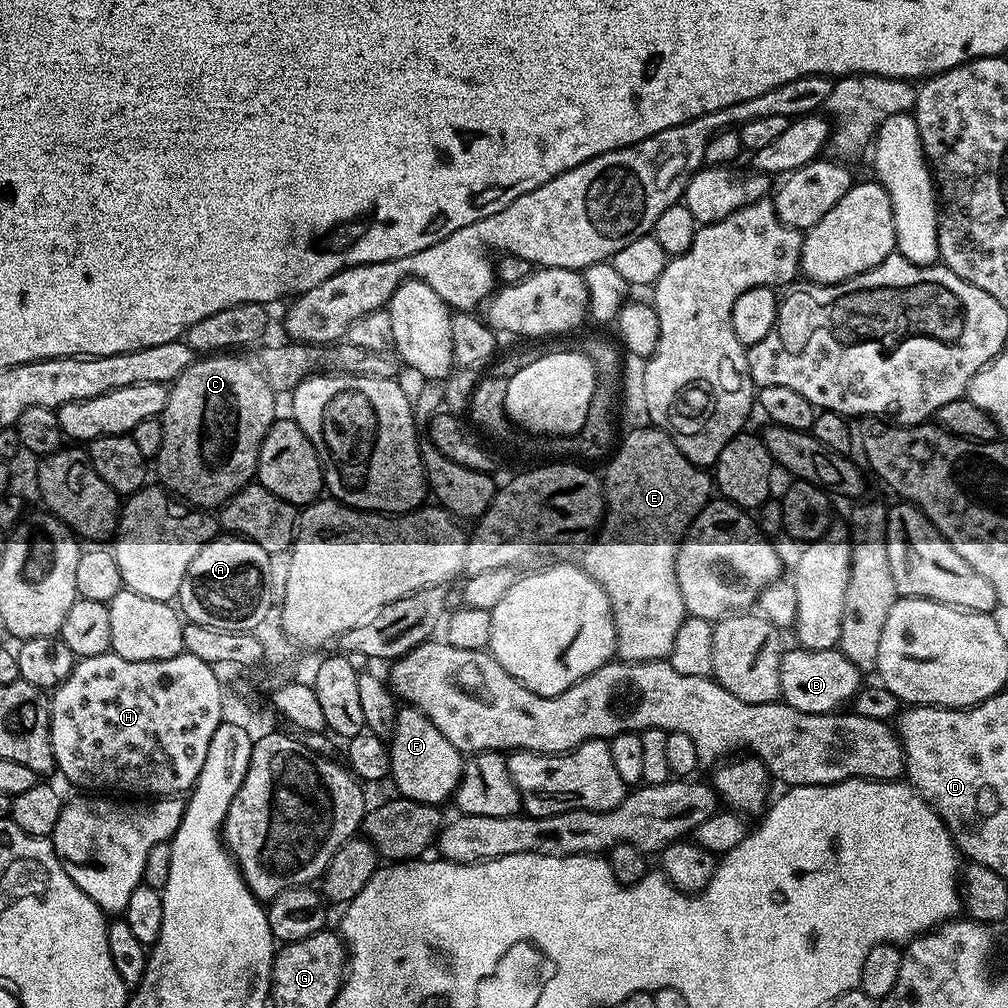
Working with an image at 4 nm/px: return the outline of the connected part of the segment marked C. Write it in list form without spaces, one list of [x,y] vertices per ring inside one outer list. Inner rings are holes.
[[[208,354],[203,358],[193,359],[192,364],[179,378],[173,380],[168,390],[168,401],[162,413],[162,450],[154,458],[156,464],[156,472],[160,475],[159,483],[163,485],[169,493],[175,494],[181,501],[187,502],[189,505],[195,506],[200,510],[212,510],[217,506],[227,504],[231,496],[241,488],[253,483],[256,476],[256,463],[260,457],[260,447],[266,438],[266,434],[270,430],[270,426],[278,418],[276,412],[277,393],[268,384],[268,378],[263,371],[255,363],[252,364],[247,360],[244,354]]]

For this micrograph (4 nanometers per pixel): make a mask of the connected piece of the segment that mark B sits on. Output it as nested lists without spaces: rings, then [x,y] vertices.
[[[799,646],[785,651],[780,657],[778,666],[778,682],[780,683],[780,700],[789,704],[794,710],[822,714],[843,709],[855,697],[862,687],[862,673],[856,669],[854,662],[846,658],[840,652],[839,647],[827,648],[826,650],[810,650]]]

